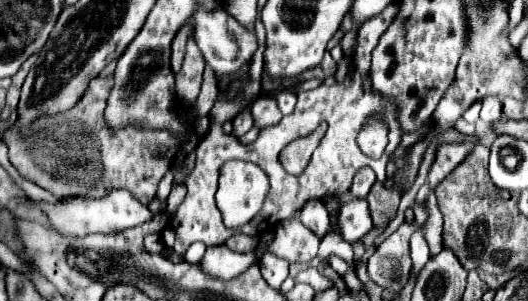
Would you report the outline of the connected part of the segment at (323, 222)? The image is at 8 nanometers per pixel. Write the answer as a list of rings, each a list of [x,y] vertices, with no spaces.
[[[309,200],[303,206],[301,212],[301,224],[305,224],[309,230],[313,230],[317,236],[327,236],[331,230],[331,220],[329,214],[323,206],[321,200]]]

